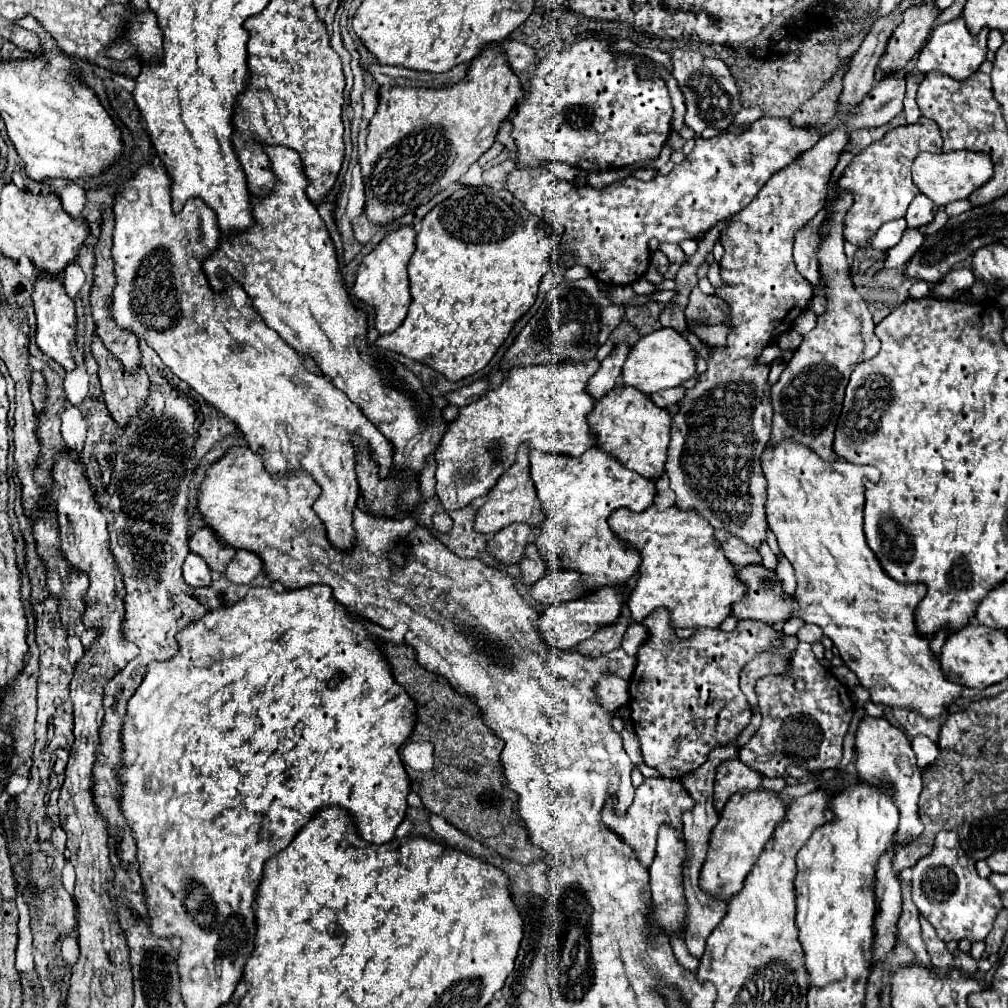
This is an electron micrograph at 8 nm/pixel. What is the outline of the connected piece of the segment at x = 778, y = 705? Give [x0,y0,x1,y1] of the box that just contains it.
[739,642,855,778]

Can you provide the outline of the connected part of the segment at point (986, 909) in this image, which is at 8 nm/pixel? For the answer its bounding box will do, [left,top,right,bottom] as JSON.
[913,830,1003,942]

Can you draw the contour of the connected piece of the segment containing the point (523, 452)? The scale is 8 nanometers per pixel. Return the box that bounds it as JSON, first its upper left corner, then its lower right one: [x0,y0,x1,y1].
[475,444,543,534]

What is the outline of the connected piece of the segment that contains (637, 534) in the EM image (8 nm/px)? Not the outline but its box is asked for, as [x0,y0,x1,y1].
[609,506,743,628]

